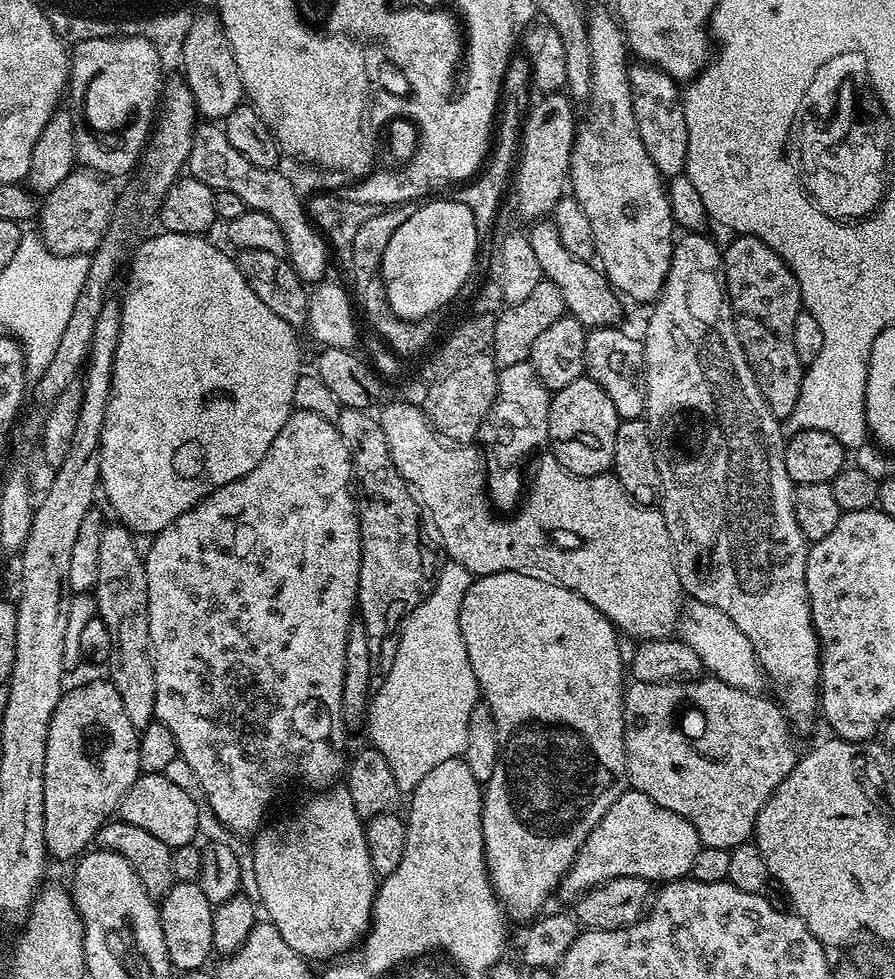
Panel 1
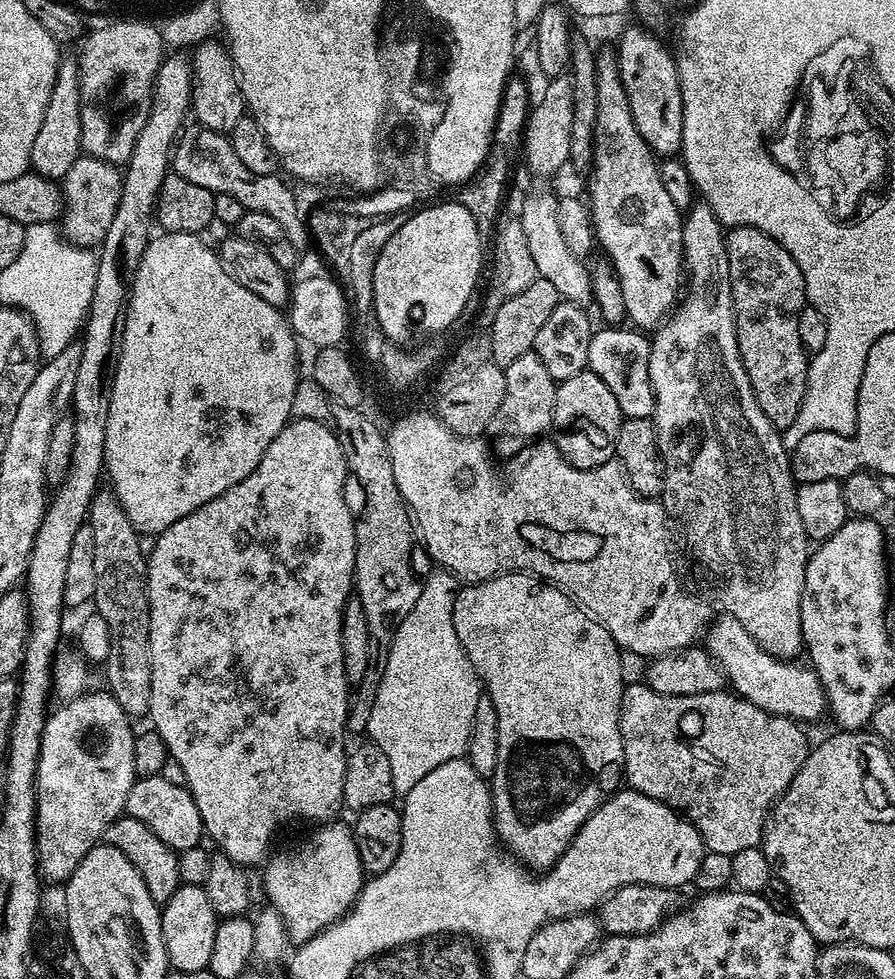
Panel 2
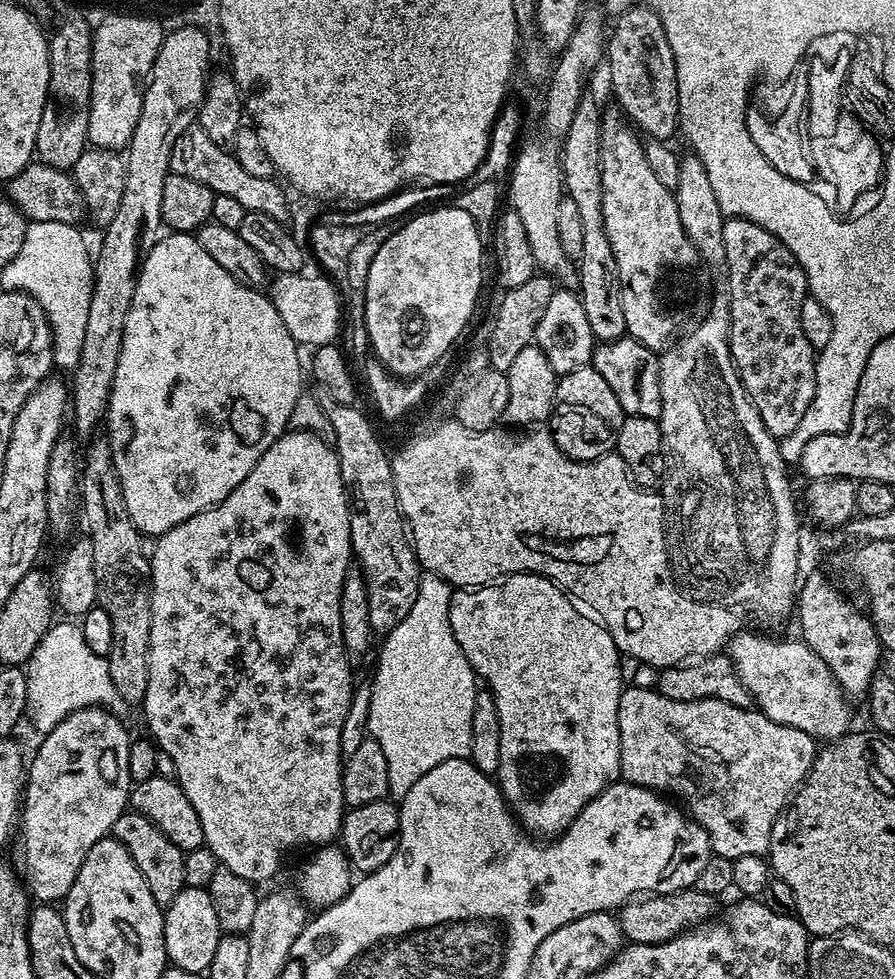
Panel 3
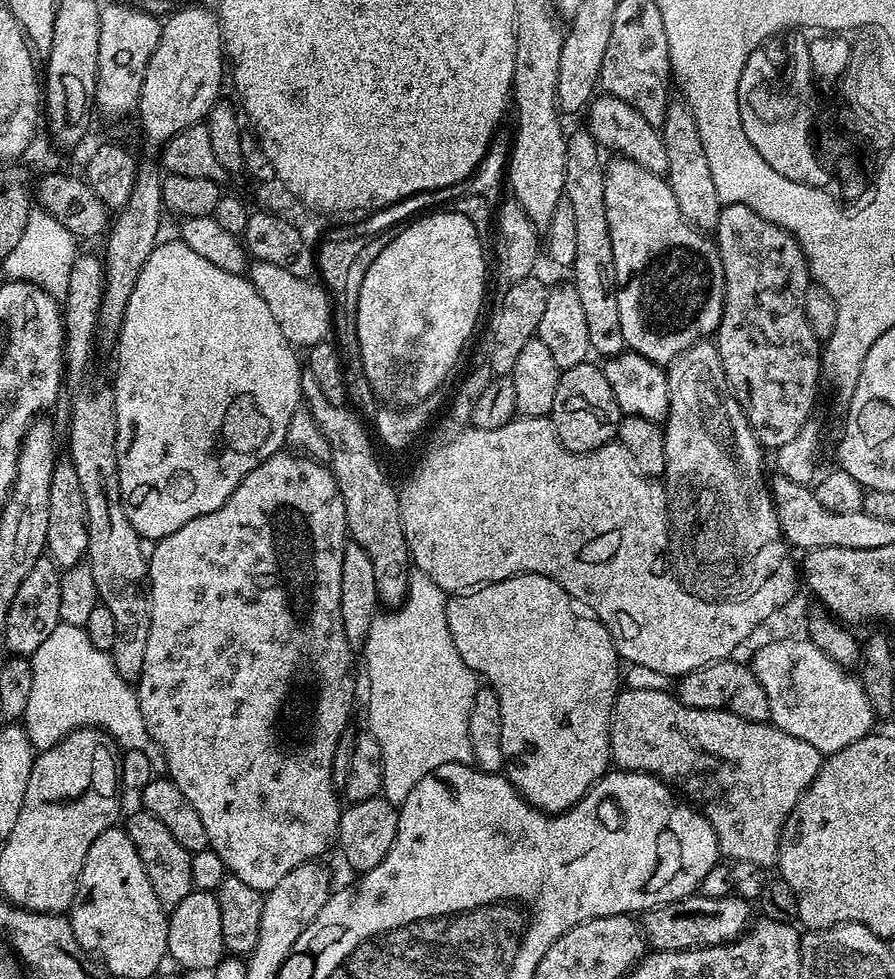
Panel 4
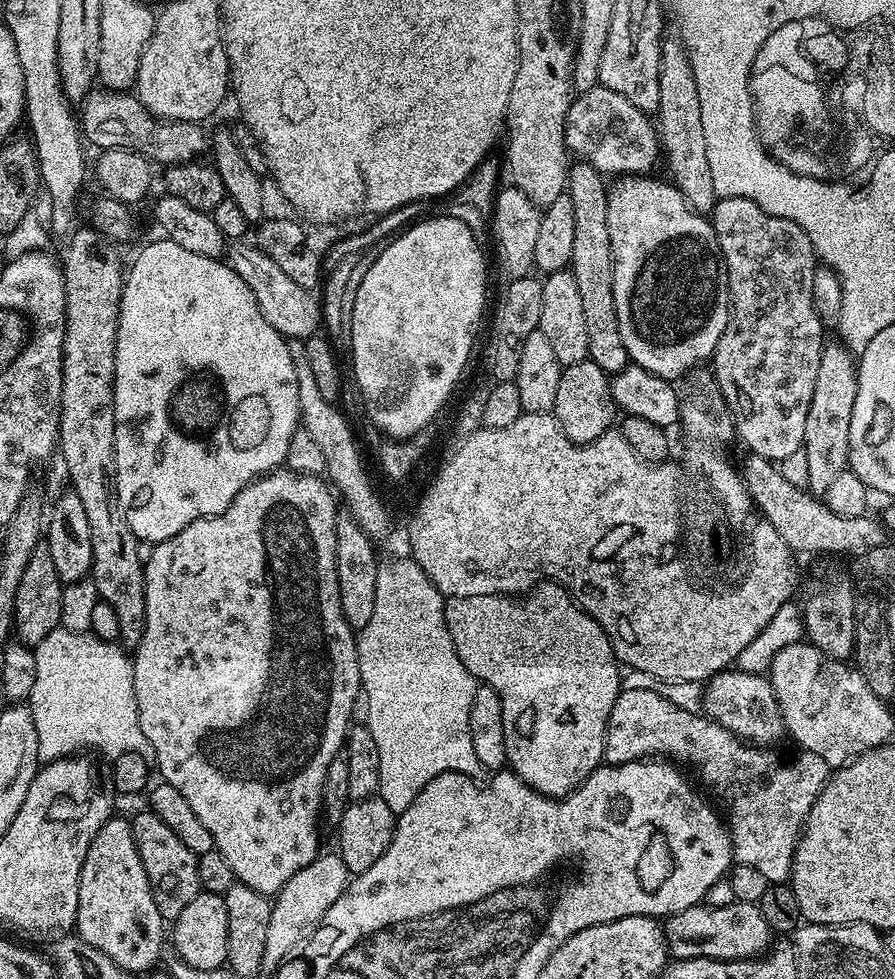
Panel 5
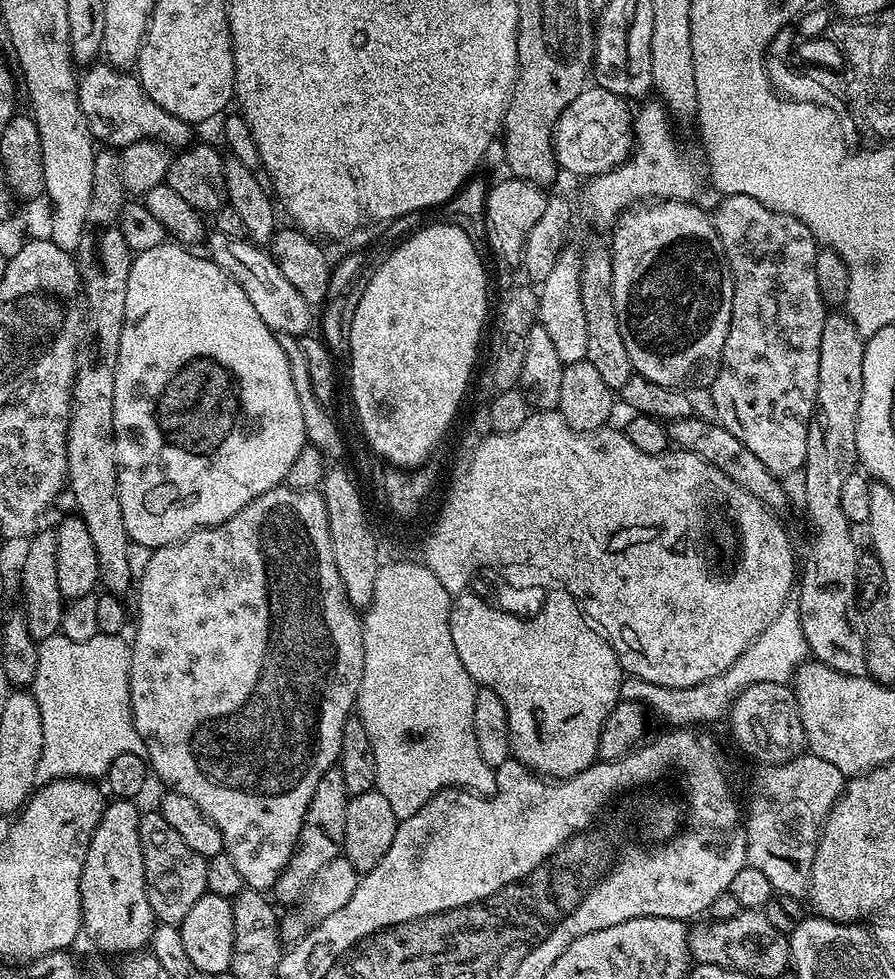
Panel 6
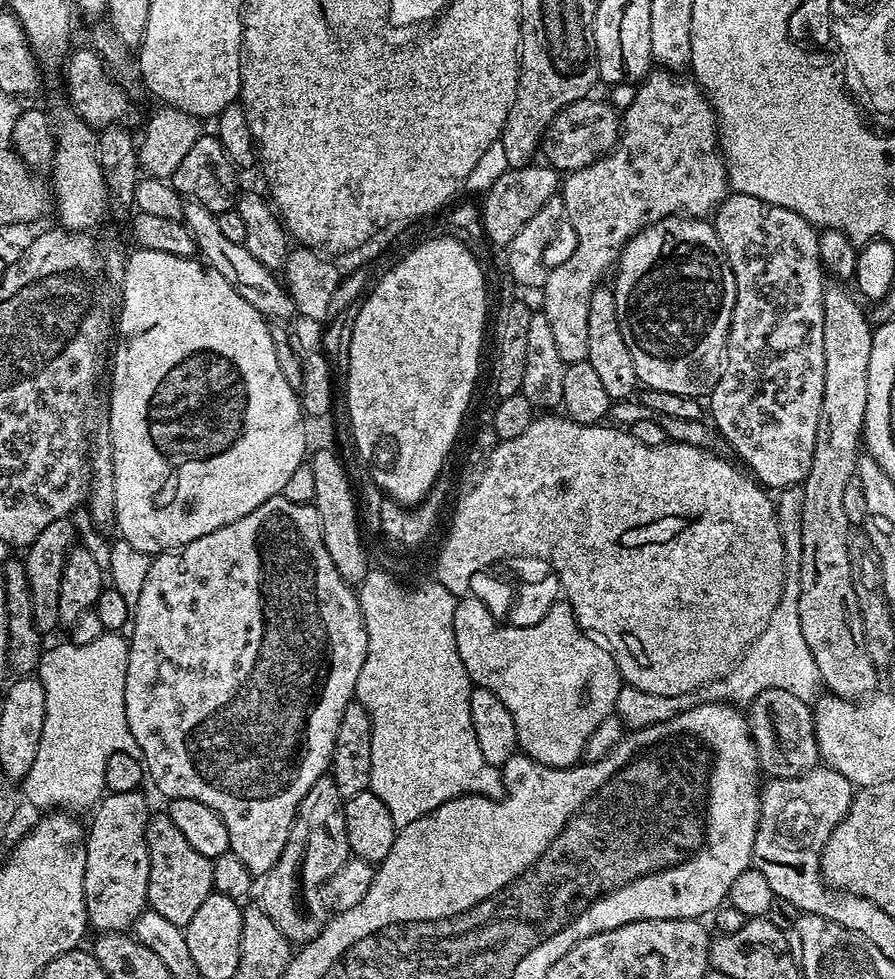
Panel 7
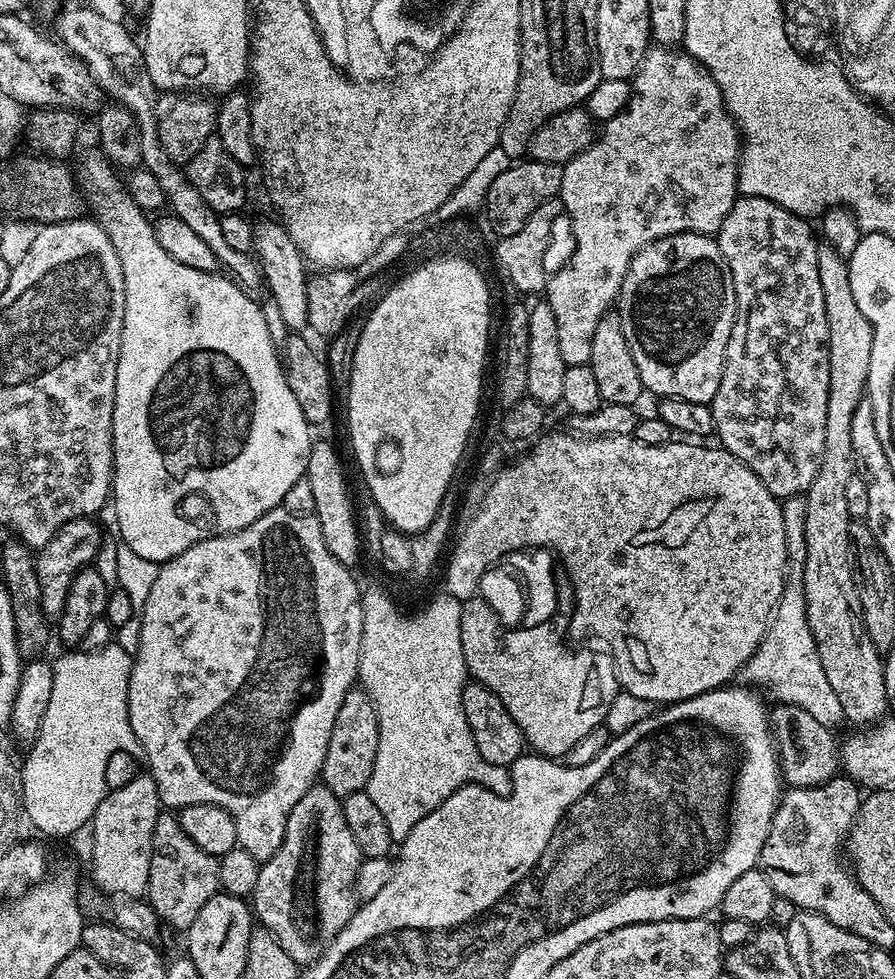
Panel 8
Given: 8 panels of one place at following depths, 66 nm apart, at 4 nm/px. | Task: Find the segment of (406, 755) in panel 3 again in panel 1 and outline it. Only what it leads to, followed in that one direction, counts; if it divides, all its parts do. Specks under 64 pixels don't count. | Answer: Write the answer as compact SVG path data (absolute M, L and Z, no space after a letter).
M444 562L444 565L440 568L440 573L434 576L434 583L431 585L428 595L425 596L423 602L405 618L400 629L400 641L398 642L394 666L391 667L390 674L386 676L382 687L375 689L370 697L370 703L366 713L366 729L368 728L368 736L372 739L369 740L371 747L377 748L382 754L382 758L386 758L386 762L390 762L390 770L394 770L394 782L398 782L401 793L404 794L411 794L418 786L418 782L422 782L422 778L426 778L426 774L430 774L430 770L434 770L434 766L439 766L441 762L446 762L447 760L455 760L463 757L464 751L466 750L466 730L470 726L470 710L474 710L474 706L482 696L480 684L476 681L476 675L470 666L470 654L466 654L466 642L462 642L462 630L460 629L462 598L466 598L466 590L470 590L473 579L472 573L466 570L466 566Z

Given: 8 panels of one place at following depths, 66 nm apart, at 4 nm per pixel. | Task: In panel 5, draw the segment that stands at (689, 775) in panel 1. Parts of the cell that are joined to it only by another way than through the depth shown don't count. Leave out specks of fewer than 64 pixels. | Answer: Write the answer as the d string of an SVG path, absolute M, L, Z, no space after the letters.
M621 690L614 702L614 706L610 710L610 718L606 726L606 738L604 739L604 764L629 764L635 760L667 758L677 765L685 766L684 764L689 764L690 767L696 768L701 782L716 795L717 801L715 800L715 803L718 805L723 819L727 823L728 833L732 839L733 861L742 866L754 866L754 870L760 871L767 878L769 884L786 884L792 878L792 859L796 853L796 843L800 841L800 833L804 827L804 821L807 820L810 810L818 798L818 794L824 789L825 784L828 783L830 766L826 762L822 762L822 758L818 758L818 754L810 754L803 750L797 751L798 754L793 760L784 761L780 761L772 752L775 751L769 750L764 746L750 744L747 740L741 740L739 736L735 736L730 730L717 724L715 720L709 720L703 714L686 712L678 706L674 706L669 700L662 698L657 692L651 692L650 690Z

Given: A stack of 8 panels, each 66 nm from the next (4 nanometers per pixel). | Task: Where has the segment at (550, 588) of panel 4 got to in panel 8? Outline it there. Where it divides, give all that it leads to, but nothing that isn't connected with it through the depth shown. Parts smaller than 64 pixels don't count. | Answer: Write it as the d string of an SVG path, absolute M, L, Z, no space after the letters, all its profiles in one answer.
M481 598L463 601L460 609L462 610L462 618L460 619L462 658L468 667L469 677L475 683L486 686L491 692L498 694L498 698L502 698L506 710L510 710L510 718L514 718L514 722L518 722L518 726L522 730L525 745L533 753L549 758L563 758L570 750L570 746L574 746L574 742L579 742L583 736L590 734L590 730L603 725L606 710L610 710L610 702L614 702L617 692L608 692L608 690L594 690L592 692L590 690L590 692L578 694L578 692L574 692L572 674L568 678L568 672L572 672L572 670L568 670L570 664L560 664L560 668L566 668L566 670L544 670L544 668L554 668L554 666L552 664L530 664L528 662L530 656L540 658L540 648L532 648L532 646L540 644L542 638L548 644L548 660L556 660L556 656L560 660L570 658L573 649L569 645L564 645L564 640L558 633L545 630L544 626L502 628L494 610Z

